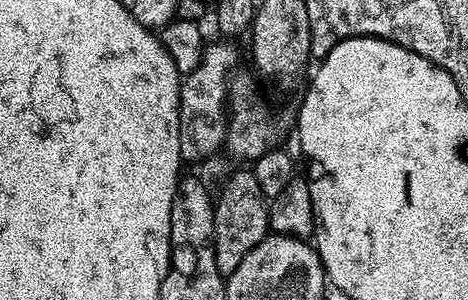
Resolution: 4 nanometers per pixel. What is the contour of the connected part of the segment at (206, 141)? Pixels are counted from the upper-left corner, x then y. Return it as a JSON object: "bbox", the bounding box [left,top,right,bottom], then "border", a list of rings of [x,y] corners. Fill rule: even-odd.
{"bbox":[179,40,237,163],"border":[[[225,40],[206,45],[201,53],[201,63],[181,83],[179,104],[179,144],[181,157],[186,163],[201,162],[208,154],[222,149],[227,129],[227,99],[231,85],[233,65],[237,62],[237,50]]]}

